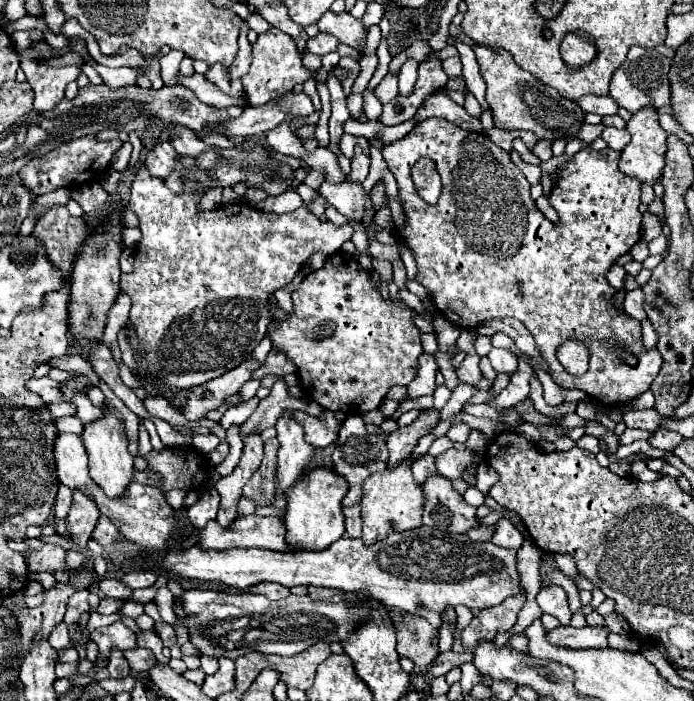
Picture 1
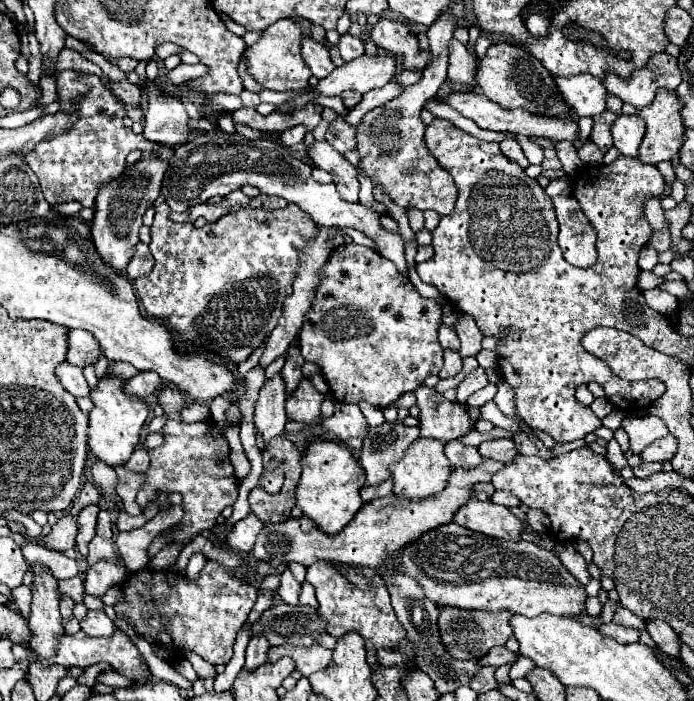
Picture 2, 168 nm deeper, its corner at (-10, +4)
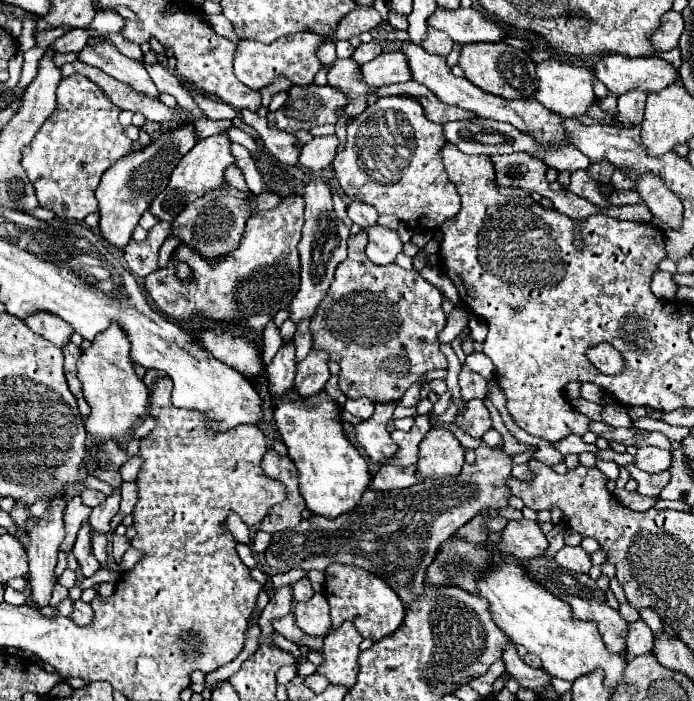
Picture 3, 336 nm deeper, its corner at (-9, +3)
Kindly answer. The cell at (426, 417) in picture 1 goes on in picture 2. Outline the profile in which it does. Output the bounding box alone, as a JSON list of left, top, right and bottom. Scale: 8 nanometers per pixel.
[416,387,474,441]

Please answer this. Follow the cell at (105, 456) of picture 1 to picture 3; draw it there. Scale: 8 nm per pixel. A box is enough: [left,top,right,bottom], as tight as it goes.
[77,324,149,440]

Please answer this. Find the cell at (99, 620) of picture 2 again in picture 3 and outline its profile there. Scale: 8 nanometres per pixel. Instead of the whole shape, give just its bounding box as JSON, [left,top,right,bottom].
[71,600,93,626]

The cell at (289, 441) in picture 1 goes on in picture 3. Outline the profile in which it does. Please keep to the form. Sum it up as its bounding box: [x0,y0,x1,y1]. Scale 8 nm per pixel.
[293,350,329,398]

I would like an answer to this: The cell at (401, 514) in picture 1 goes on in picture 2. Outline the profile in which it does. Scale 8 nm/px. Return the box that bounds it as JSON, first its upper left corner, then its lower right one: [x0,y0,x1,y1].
[390,439,452,499]

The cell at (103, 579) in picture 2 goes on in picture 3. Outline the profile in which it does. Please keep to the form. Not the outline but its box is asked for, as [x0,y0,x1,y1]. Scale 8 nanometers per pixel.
[93,534,107,568]

